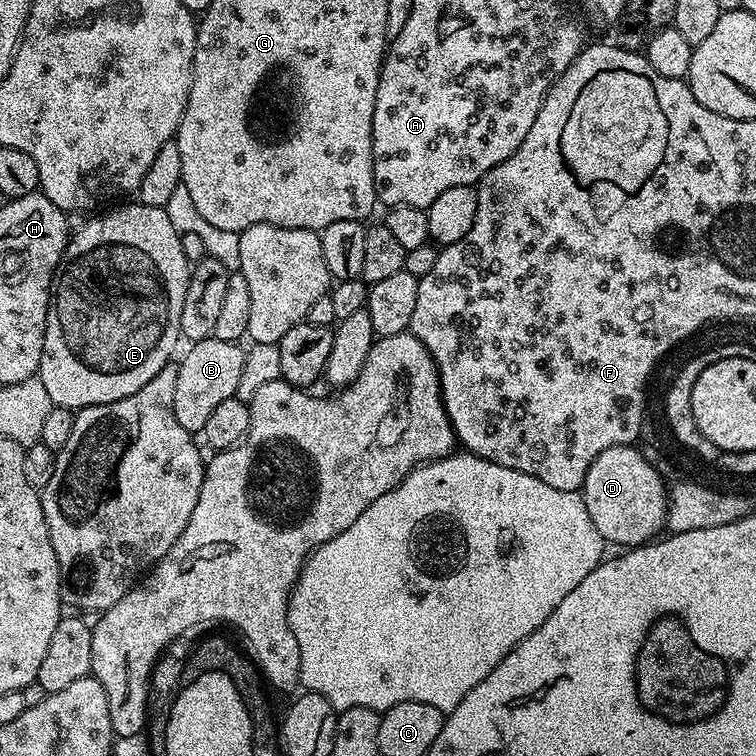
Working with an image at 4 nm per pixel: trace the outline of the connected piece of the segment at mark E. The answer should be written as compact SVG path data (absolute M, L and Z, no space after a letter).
M132 202L121 203L116 206L121 208L113 207L96 214L101 216L85 219L84 225L71 233L64 249L64 258L54 281L52 302L48 306L38 373L42 386L46 386L46 394L50 394L57 408L79 410L109 404L134 394L134 390L142 390L162 366L170 363L176 343L181 343L182 302L186 302L190 271L190 261L182 254L182 233L174 230L163 208L128 203Z

